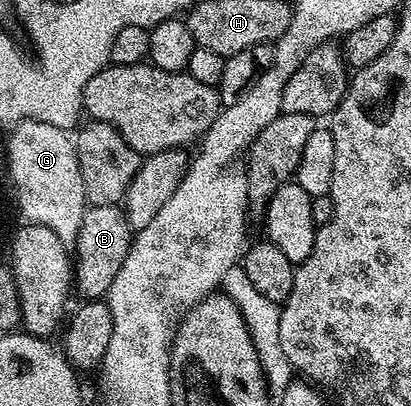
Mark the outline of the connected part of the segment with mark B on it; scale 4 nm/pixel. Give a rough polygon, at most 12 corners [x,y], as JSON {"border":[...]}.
{"border":[[89,205],[77,241],[74,282],[104,298],[133,243],[124,210]]}

